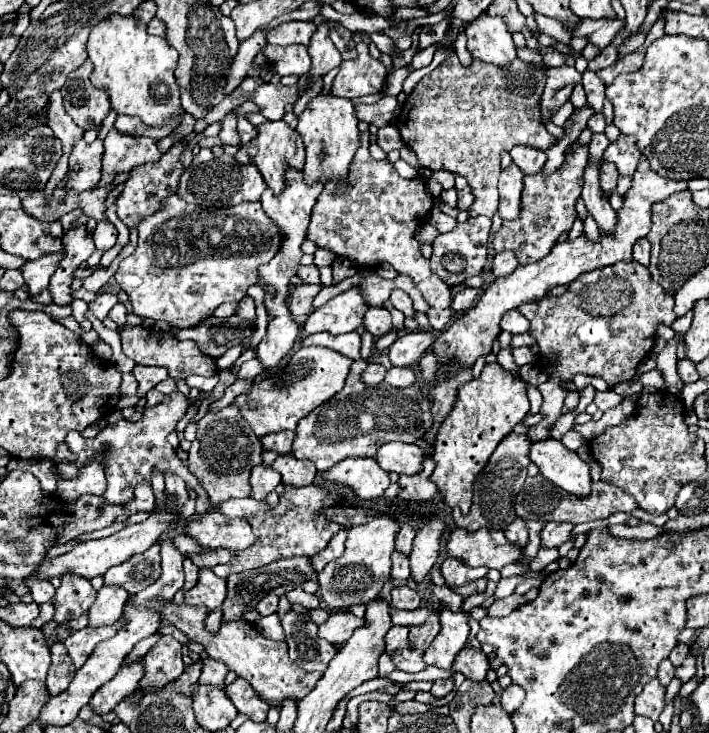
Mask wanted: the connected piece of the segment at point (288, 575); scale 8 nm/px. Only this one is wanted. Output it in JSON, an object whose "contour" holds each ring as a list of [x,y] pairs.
{"contour":[[[292,557],[292,559],[284,559],[284,561],[264,565],[260,569],[252,569],[248,573],[234,573],[232,577],[228,577],[228,595],[222,603],[222,621],[242,619],[244,613],[256,609],[258,601],[262,597],[266,597],[268,593],[274,593],[274,595],[280,597],[280,595],[296,589],[296,587],[304,589],[306,593],[316,593],[318,591],[316,571],[314,571],[308,557]]]}

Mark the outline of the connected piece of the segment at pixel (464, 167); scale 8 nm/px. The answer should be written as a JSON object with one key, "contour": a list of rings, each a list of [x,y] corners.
{"contour":[[[452,51],[442,65],[438,65],[430,75],[420,79],[420,83],[408,95],[398,117],[398,129],[402,133],[404,143],[416,153],[420,167],[432,171],[446,169],[468,179],[468,185],[476,195],[474,205],[470,207],[470,217],[474,215],[494,217],[499,205],[497,186],[501,173],[502,152],[509,152],[516,145],[530,145],[534,149],[546,151],[556,143],[554,135],[550,135],[544,123],[540,121],[538,105],[544,83],[546,73],[542,69],[532,69],[532,65],[524,65],[518,59],[508,69],[496,69],[494,65],[484,65],[482,61],[474,61],[470,67],[462,67],[456,53]]]}

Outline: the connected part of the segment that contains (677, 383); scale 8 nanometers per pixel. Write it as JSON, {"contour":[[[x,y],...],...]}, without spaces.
{"contour":[[[676,335],[674,339],[670,339],[666,343],[664,351],[656,359],[656,369],[662,373],[666,391],[672,391],[674,395],[680,395],[682,393],[682,387],[684,387],[684,381],[678,377],[678,367],[676,367],[676,363],[678,363],[676,361],[676,349],[680,345],[680,337],[682,335]]]}

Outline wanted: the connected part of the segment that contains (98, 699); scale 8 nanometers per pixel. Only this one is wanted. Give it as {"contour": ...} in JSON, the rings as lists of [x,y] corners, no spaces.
{"contour":[[[134,663],[130,667],[120,667],[116,677],[112,677],[106,685],[102,685],[94,697],[90,699],[90,707],[98,715],[112,713],[114,707],[128,695],[138,689],[138,681],[142,677],[142,663]]]}

